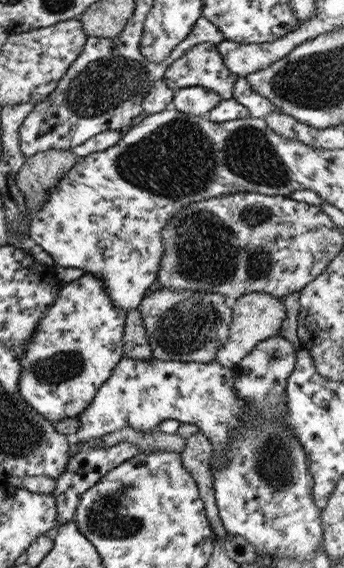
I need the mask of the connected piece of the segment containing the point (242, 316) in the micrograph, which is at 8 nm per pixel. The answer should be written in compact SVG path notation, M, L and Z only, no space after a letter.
M261 292L241 296L233 304L232 311L233 321L229 326L229 337L227 337L225 345L217 351L216 358L219 364L230 369L239 364L261 340L267 340L267 338L277 335L283 320L287 318L287 310L281 298Z

